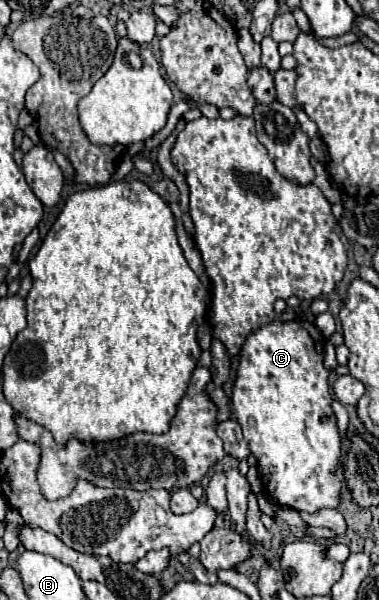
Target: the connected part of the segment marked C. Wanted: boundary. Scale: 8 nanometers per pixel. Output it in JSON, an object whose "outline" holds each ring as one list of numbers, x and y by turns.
{"outline":[[308,319,272,321,268,325,262,325,250,333,250,337,246,337,246,345,240,351,236,381,232,387,232,415,242,425,248,447,258,459,268,497,272,497,278,505,286,505,298,511,302,509,308,513,314,513,322,507,336,507,340,499,340,481,334,475,340,457,340,435,336,417,330,407,330,371,322,363,324,343,326,339]]}

